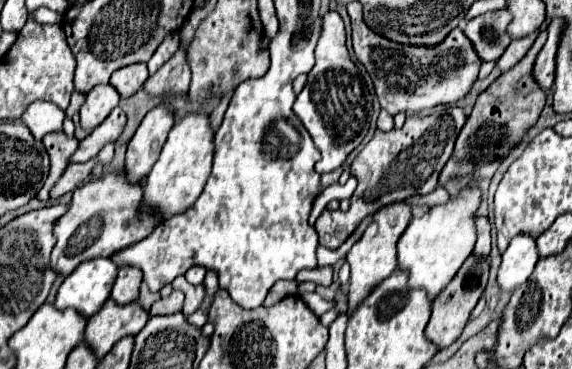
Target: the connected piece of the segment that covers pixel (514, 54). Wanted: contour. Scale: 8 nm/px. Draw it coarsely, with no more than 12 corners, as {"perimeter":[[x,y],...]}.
{"perimeter":[[538,32],[512,40],[502,58],[496,62],[500,70],[510,70],[530,50]]}

